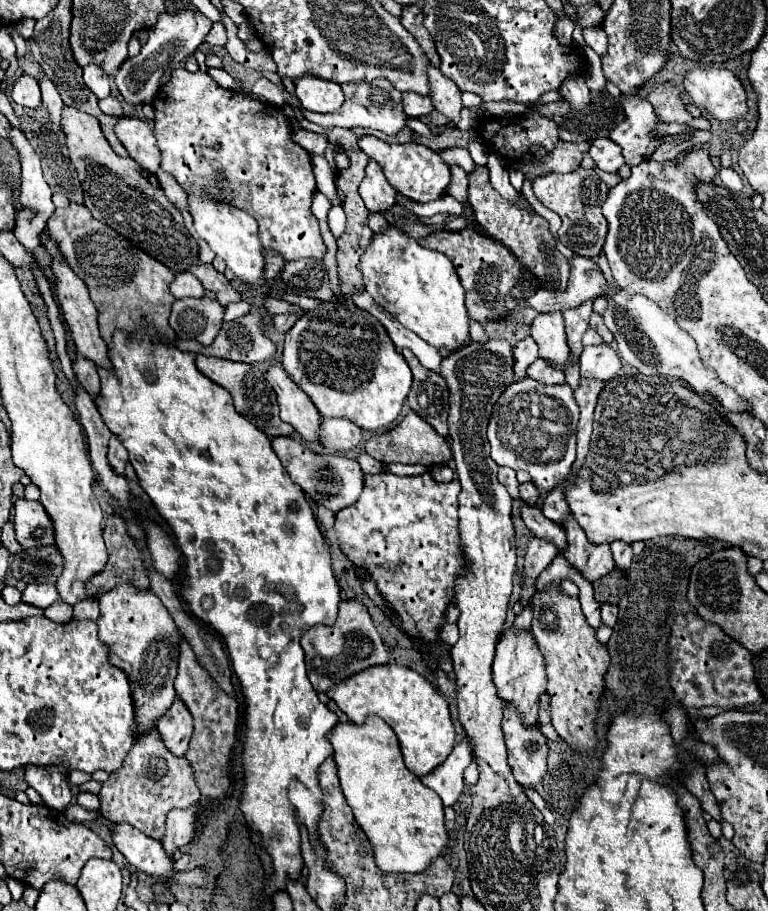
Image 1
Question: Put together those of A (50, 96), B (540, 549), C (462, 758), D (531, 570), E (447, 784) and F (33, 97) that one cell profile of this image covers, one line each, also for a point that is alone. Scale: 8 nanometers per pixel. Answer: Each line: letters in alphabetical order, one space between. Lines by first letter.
A
B D
C E
F

